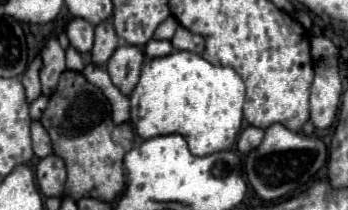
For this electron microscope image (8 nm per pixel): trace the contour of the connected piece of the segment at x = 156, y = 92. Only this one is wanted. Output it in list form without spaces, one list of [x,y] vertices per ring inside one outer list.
[[[173,51],[171,55],[147,59],[141,69],[141,79],[131,93],[131,123],[143,139],[179,133],[187,137],[193,155],[211,155],[215,151],[231,149],[237,141],[243,123],[243,103],[245,103],[245,83],[231,67],[215,67],[201,55],[191,51]]]

